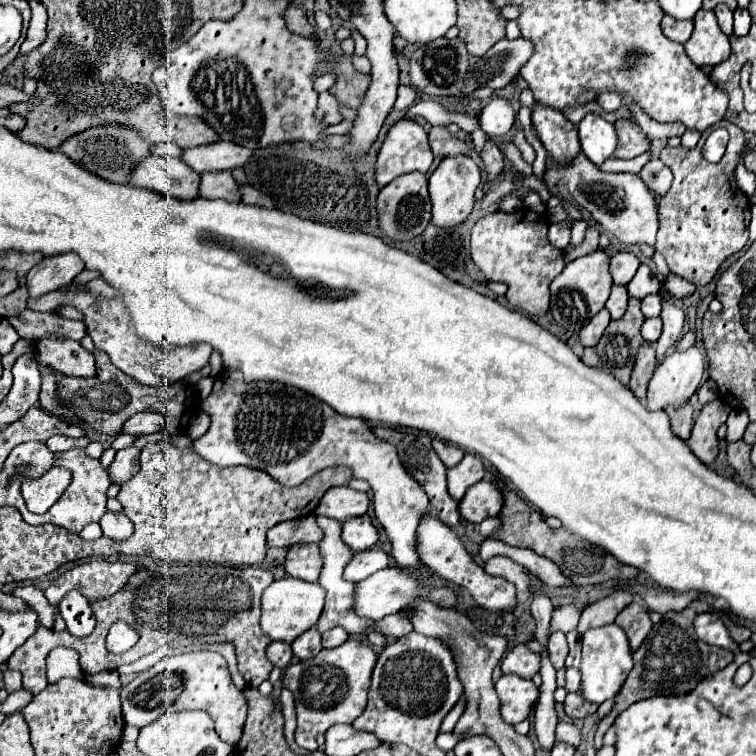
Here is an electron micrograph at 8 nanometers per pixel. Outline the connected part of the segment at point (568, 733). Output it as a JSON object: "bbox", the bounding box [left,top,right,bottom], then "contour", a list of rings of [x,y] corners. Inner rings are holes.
{"bbox":[557,723,581,745],"contour":[[[559,723],[557,725],[557,741],[565,741],[571,745],[579,745],[581,743],[581,729],[575,727],[573,723]]]}

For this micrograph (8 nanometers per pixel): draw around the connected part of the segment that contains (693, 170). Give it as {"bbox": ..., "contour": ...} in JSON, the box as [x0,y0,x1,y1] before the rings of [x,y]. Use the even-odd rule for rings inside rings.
{"bbox":[655,121,749,285],"contour":[[[719,121],[717,127],[727,127],[731,139],[719,163],[709,163],[701,155],[701,147],[711,129],[701,133],[697,149],[689,151],[683,145],[663,147],[661,161],[667,163],[675,175],[671,189],[659,201],[659,233],[655,251],[663,255],[669,271],[677,277],[689,279],[695,285],[707,285],[719,271],[725,259],[739,253],[749,241],[749,201],[735,183],[735,167],[745,147],[745,133],[733,123]]]}

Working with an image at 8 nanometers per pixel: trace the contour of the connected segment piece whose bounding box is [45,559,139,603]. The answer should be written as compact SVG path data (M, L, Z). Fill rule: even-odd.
M89 561L63 573L45 589L45 595L51 603L59 603L69 589L79 589L89 601L97 601L121 591L137 571L139 565L133 561Z

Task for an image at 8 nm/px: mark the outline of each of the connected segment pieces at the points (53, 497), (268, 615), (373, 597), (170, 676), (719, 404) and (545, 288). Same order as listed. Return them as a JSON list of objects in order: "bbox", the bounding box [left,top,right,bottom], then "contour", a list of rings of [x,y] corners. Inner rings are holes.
[{"bbox":[22,467,72,513],"contour":[[[52,467],[38,479],[23,481],[22,495],[29,511],[45,513],[69,487],[72,474],[69,470]]]},{"bbox":[261,577,325,643],"contour":[[[283,577],[279,581],[273,581],[263,591],[263,613],[261,613],[261,629],[273,639],[273,641],[285,641],[293,643],[301,633],[315,627],[325,601],[325,589],[319,583],[307,583],[293,577]]]},{"bbox":[355,567,423,619],"contour":[[[387,567],[357,583],[355,607],[361,617],[383,619],[409,607],[423,591],[423,585],[401,567]]]},{"bbox":[85,651,247,749],"contour":[[[195,651],[161,659],[151,669],[139,673],[129,685],[122,685],[117,670],[102,671],[85,677],[95,686],[115,687],[121,692],[123,719],[129,725],[145,727],[155,721],[165,711],[181,711],[181,709],[201,709],[211,715],[215,721],[217,735],[233,749],[243,733],[243,725],[247,719],[247,701],[243,691],[239,691],[231,675],[227,671],[227,663],[219,653],[213,651]]]},{"bbox":[687,399,729,465],"contour":[[[715,399],[713,403],[709,403],[701,409],[701,413],[693,425],[687,445],[693,451],[693,455],[705,465],[713,463],[719,453],[717,429],[727,421],[727,415],[729,415],[727,405],[721,399]]]},{"bbox":[471,209,563,315],"contour":[[[517,209],[513,213],[491,213],[473,225],[471,233],[471,259],[483,271],[487,281],[503,281],[509,285],[507,301],[525,315],[543,315],[549,309],[549,283],[563,271],[563,251],[553,251],[547,241],[547,219],[529,209]]]}]

